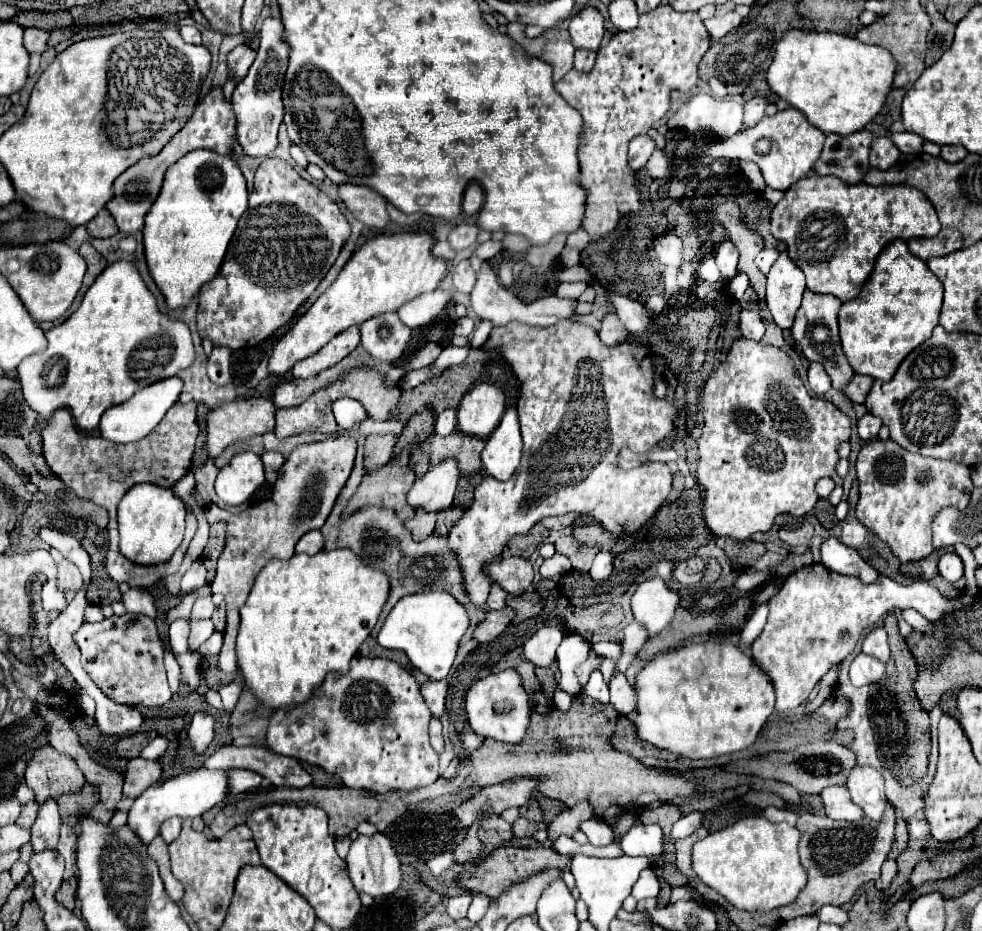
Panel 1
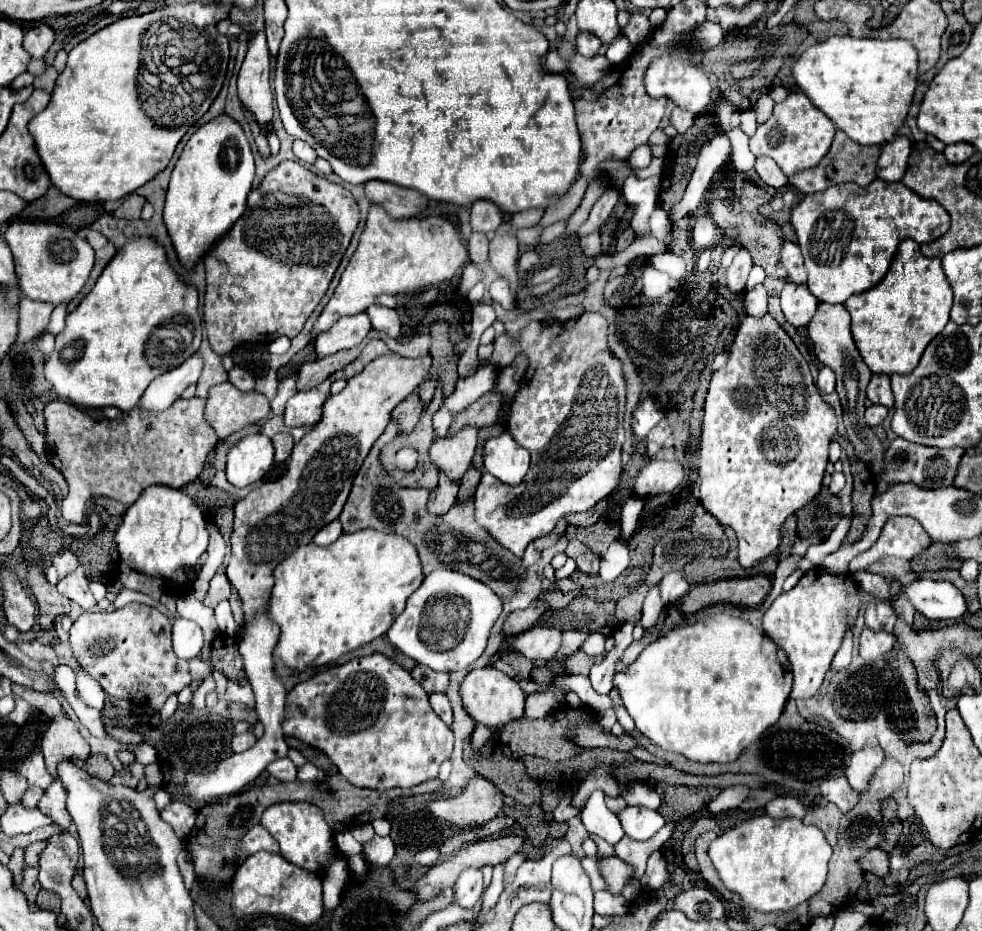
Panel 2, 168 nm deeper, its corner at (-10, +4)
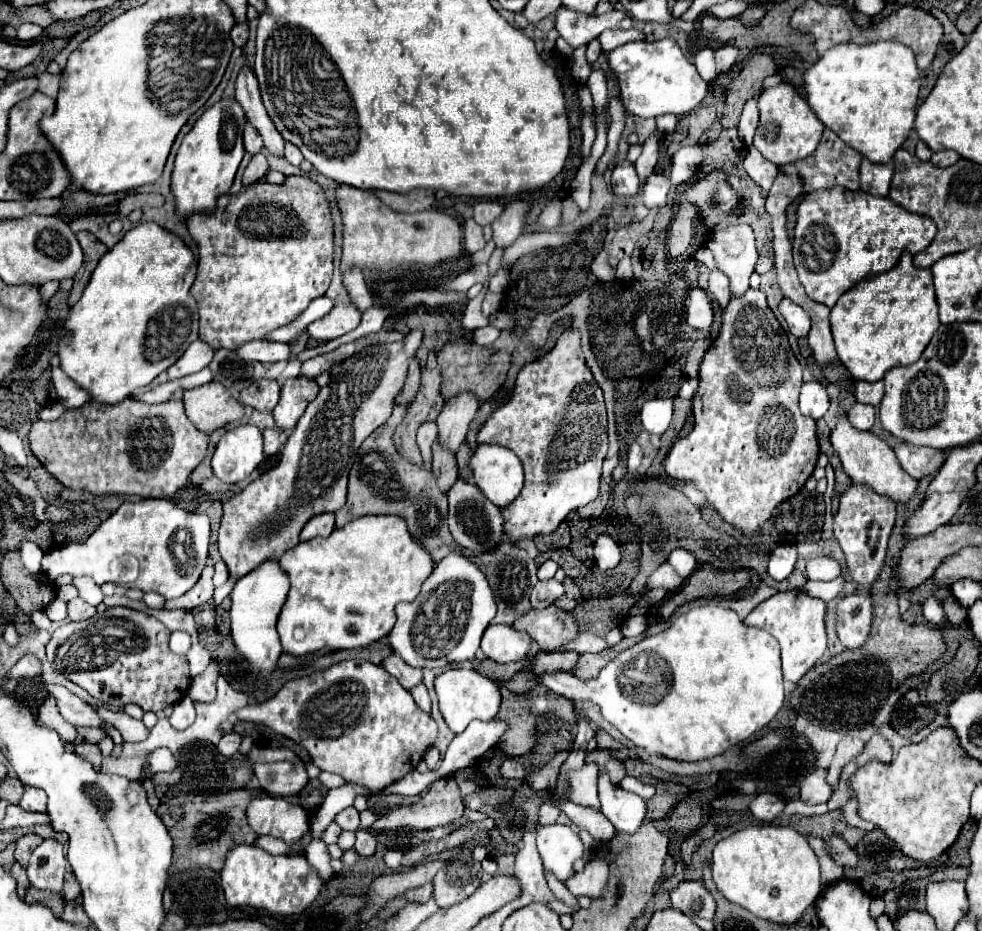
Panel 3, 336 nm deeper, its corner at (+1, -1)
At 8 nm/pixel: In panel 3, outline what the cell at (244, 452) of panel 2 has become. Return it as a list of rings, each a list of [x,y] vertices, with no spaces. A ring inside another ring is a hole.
[[[247,424],[227,432],[213,454],[211,466],[219,480],[225,484],[235,484],[245,480],[263,460],[263,436],[261,432]]]

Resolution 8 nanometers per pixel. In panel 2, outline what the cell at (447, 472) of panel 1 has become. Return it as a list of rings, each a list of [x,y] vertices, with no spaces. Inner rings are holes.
[[[464,427],[456,435],[436,437],[430,447],[430,457],[436,463],[436,467],[450,479],[462,479],[462,475],[472,463],[476,435],[478,427]]]

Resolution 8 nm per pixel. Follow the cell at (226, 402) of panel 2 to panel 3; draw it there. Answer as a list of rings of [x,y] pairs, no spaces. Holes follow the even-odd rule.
[[[209,382],[199,388],[185,390],[183,402],[189,420],[205,434],[211,434],[245,416],[243,404],[235,400],[231,392],[219,382]]]

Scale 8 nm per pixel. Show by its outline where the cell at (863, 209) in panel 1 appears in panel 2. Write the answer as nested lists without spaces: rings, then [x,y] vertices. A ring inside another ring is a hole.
[[[874,179],[870,185],[832,185],[826,191],[806,195],[792,211],[806,269],[808,289],[822,303],[844,303],[848,297],[878,285],[904,239],[930,243],[950,229],[950,215],[936,201],[924,199],[902,183]]]

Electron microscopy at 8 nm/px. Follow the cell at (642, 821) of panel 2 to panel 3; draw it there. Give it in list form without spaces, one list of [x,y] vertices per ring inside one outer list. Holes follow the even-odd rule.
[[[599,776],[599,802],[603,816],[617,828],[617,832],[635,834],[645,820],[645,802],[631,792],[621,790],[609,782],[609,776]]]

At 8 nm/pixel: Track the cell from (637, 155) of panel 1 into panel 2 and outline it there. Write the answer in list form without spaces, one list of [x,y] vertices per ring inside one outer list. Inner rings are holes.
[[[648,145],[636,147],[632,151],[632,157],[628,159],[628,163],[630,163],[632,169],[644,169],[644,167],[650,165],[650,161],[652,161],[652,153],[650,153],[650,147]]]

